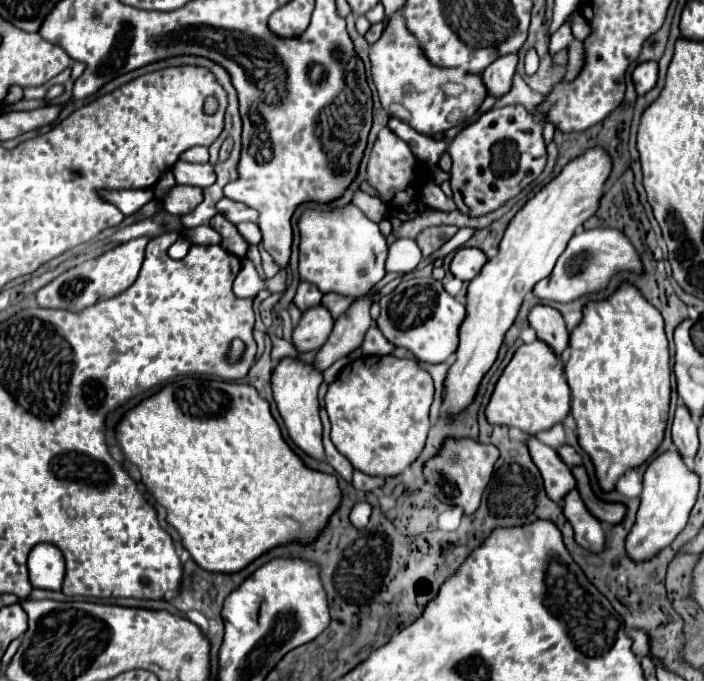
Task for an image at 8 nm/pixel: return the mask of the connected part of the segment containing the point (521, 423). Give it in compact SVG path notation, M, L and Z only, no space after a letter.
M533 340L531 344L521 344L501 372L485 408L485 416L489 424L519 428L521 432L535 436L537 432L549 430L553 424L563 422L569 414L569 402L571 394L563 374L563 362L547 344Z

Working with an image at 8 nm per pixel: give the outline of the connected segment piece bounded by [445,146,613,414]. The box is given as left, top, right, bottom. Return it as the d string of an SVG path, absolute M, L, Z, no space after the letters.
M593 146L585 154L565 164L559 176L545 184L513 216L499 244L497 256L491 258L479 276L469 282L467 316L459 328L457 360L449 368L445 380L449 412L461 412L473 400L483 374L497 358L503 336L513 324L525 294L529 294L539 280L551 274L569 238L585 220L589 220L599 210L599 200L603 196L603 186L611 174L611 168L611 156L601 146Z

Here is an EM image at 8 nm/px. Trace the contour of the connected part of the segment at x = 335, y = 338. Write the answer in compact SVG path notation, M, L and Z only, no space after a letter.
M371 292L361 298L355 298L355 302L349 306L349 310L335 320L333 332L329 334L327 342L321 346L321 350L317 352L317 358L315 358L315 366L319 370L327 370L335 360L347 356L351 350L361 346L363 336L371 324L369 308L371 308L373 296L375 294Z

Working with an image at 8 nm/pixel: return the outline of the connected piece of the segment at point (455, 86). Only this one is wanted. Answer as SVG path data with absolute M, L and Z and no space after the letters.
M403 8L387 18L387 26L381 38L371 44L369 58L371 76L385 112L391 118L399 118L409 126L415 126L415 130L423 130L423 134L435 136L439 132L447 132L451 126L455 126L455 122L447 120L453 110L463 112L461 120L471 118L487 98L487 86L481 74L469 74L457 66L431 66L419 46L419 40L409 32L405 24Z

